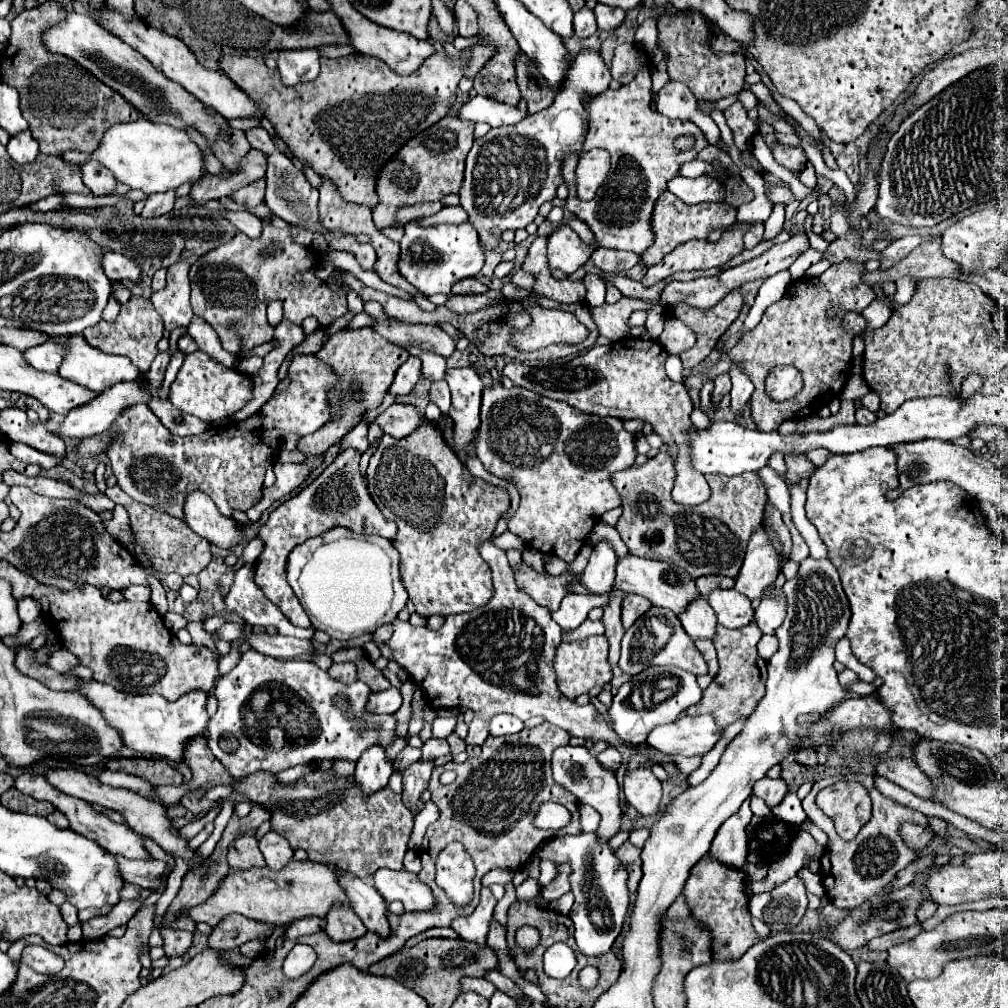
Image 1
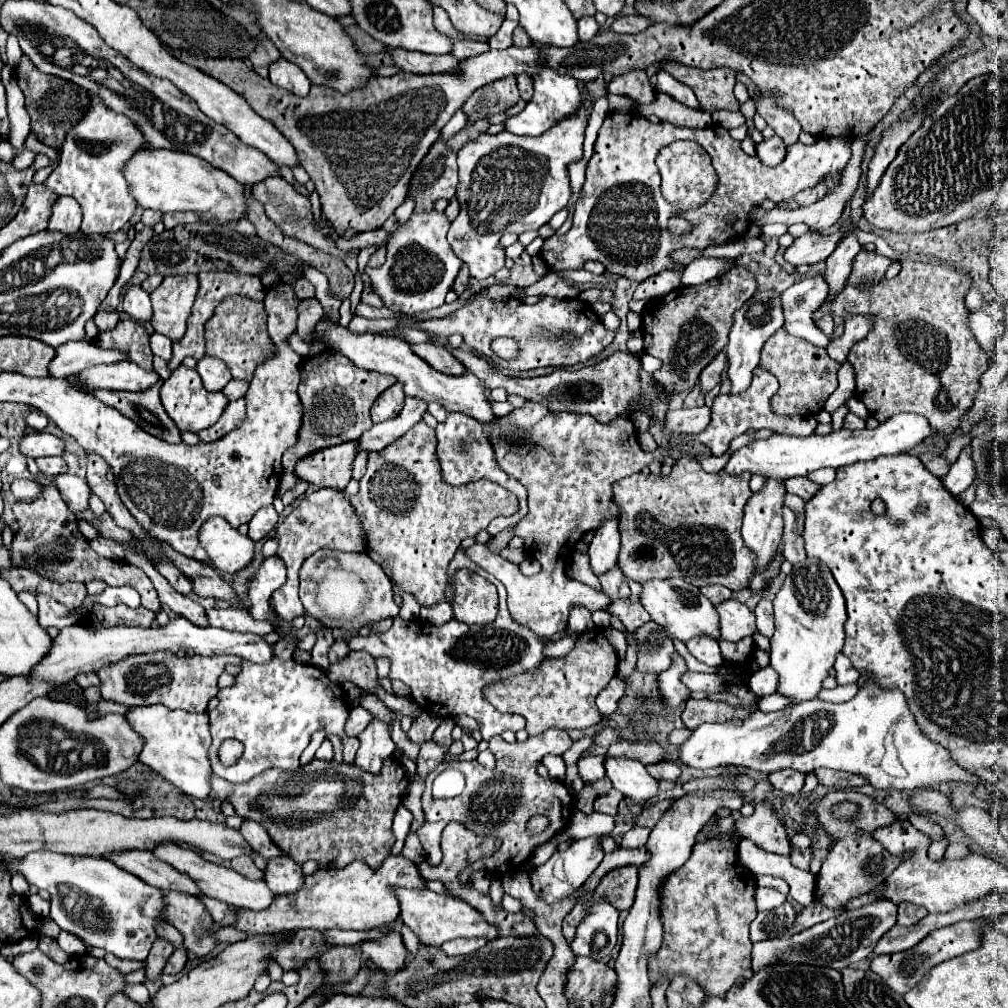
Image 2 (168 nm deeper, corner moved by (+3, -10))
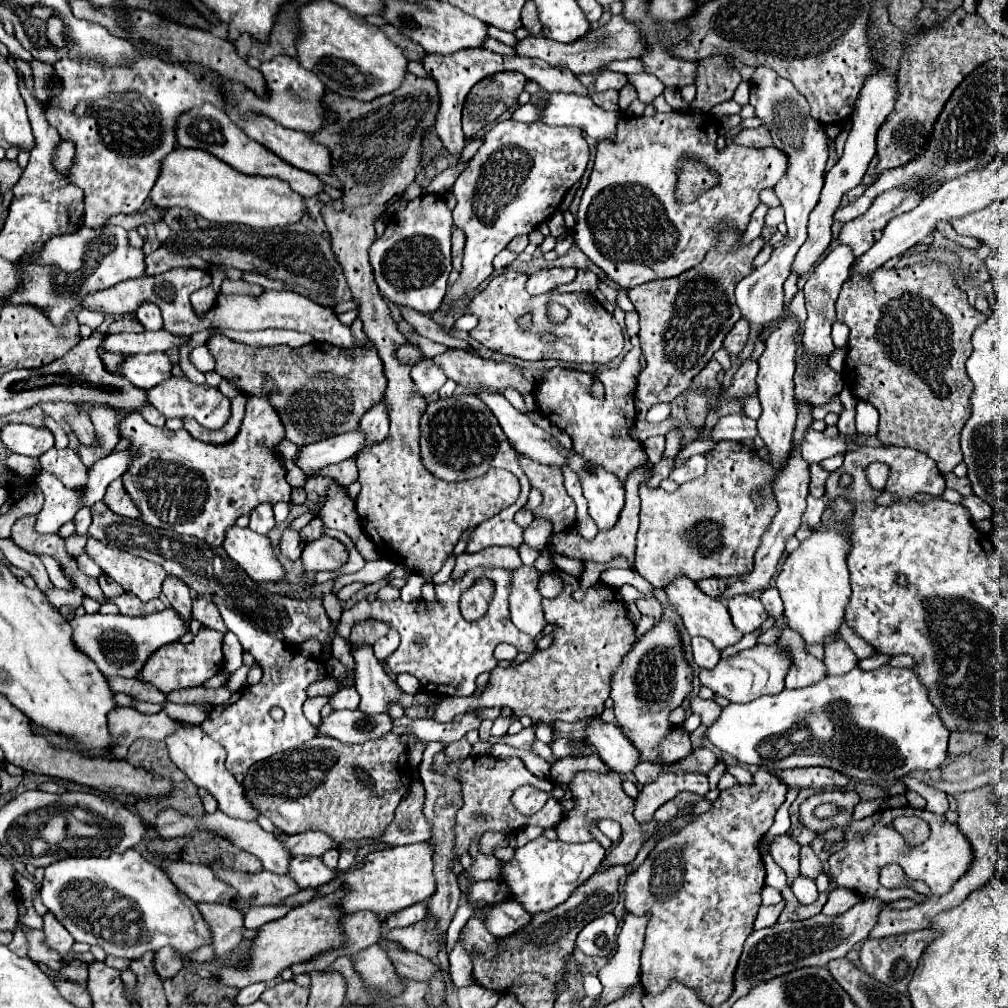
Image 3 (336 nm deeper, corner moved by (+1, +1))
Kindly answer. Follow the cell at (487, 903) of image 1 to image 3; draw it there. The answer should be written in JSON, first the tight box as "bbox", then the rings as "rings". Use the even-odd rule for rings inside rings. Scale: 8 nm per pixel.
{"bbox":[449,942,473,988],"rings":[[[461,942],[455,944],[453,952],[449,954],[449,978],[451,978],[451,984],[455,988],[463,988],[463,986],[469,986],[473,984],[473,964],[471,964],[471,958],[467,956],[465,948]]]}

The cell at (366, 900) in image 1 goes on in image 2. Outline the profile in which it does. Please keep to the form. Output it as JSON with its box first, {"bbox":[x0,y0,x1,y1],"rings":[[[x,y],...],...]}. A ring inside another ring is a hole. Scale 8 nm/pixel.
{"bbox":[361,931,407,973],"rings":[[[389,931],[389,935],[381,935],[381,939],[367,939],[367,943],[361,945],[361,951],[365,959],[385,973],[401,969],[407,959],[407,949],[397,931]]]}

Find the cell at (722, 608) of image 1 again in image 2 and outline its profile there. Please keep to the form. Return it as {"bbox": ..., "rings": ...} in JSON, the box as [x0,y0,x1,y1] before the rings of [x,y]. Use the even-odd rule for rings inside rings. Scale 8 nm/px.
{"bbox":[717,599,755,641],"rings":[[[729,599],[721,605],[717,605],[717,613],[719,613],[721,639],[739,641],[747,635],[753,635],[755,615],[747,609],[745,603],[741,603],[737,599]]]}

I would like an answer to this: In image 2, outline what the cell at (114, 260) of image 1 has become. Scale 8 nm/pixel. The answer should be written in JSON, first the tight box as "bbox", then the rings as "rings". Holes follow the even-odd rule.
{"bbox":[123,285,151,321],"rings":[[[129,285],[123,295],[123,309],[137,321],[151,319],[151,301],[149,293],[141,285]]]}

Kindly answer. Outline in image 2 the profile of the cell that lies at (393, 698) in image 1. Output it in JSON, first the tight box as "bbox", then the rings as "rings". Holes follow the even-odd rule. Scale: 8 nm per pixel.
{"bbox":[345,707,373,737],"rings":[[[353,707],[353,709],[351,709],[351,715],[349,715],[347,723],[345,723],[347,735],[355,735],[355,737],[357,737],[357,735],[371,723],[371,719],[373,719],[373,715],[371,715],[367,709],[363,709],[363,707]]]}

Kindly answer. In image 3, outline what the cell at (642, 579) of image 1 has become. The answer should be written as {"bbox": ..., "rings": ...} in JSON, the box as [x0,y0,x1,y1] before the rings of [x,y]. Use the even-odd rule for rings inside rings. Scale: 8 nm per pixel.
{"bbox":[665,576,743,650],"rings":[[[679,576],[679,580],[675,580],[673,584],[669,584],[669,586],[665,588],[665,592],[669,594],[669,600],[671,600],[673,608],[675,608],[675,610],[679,612],[679,616],[683,618],[683,624],[685,624],[689,636],[703,636],[703,638],[711,640],[711,644],[713,644],[717,650],[725,650],[725,648],[737,644],[737,642],[743,638],[743,634],[733,626],[733,622],[731,622],[731,618],[729,618],[727,606],[725,606],[723,602],[719,602],[719,600],[703,594],[703,592],[697,588],[697,584],[691,582],[689,578]]]}

